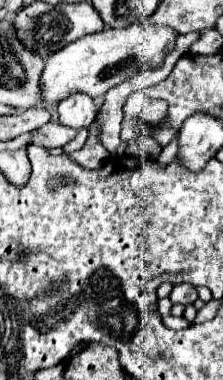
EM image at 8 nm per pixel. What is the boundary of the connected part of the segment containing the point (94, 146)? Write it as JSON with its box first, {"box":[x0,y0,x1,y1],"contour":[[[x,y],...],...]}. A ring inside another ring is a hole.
{"box":[70,120,108,170],"contour":[[[94,120],[88,126],[88,140],[86,140],[84,148],[78,150],[74,156],[70,156],[74,162],[78,162],[80,166],[84,166],[88,170],[96,170],[108,160],[108,152],[100,142],[98,134],[100,134],[100,124]]]}

